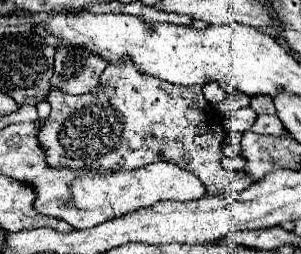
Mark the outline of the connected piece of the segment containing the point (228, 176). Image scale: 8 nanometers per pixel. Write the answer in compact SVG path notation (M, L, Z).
M121 61L107 65L99 77L99 85L87 95L69 95L61 89L51 87L47 95L51 103L51 115L47 117L43 129L39 131L39 141L47 149L47 163L51 167L75 167L93 171L113 171L113 169L137 169L153 161L169 161L191 173L195 173L205 185L207 193L221 191L243 191L255 181L247 173L227 171L223 167L223 145L225 145L225 117L217 113L201 93L201 87L181 87L167 81L159 81L151 75L139 73L131 61Z

